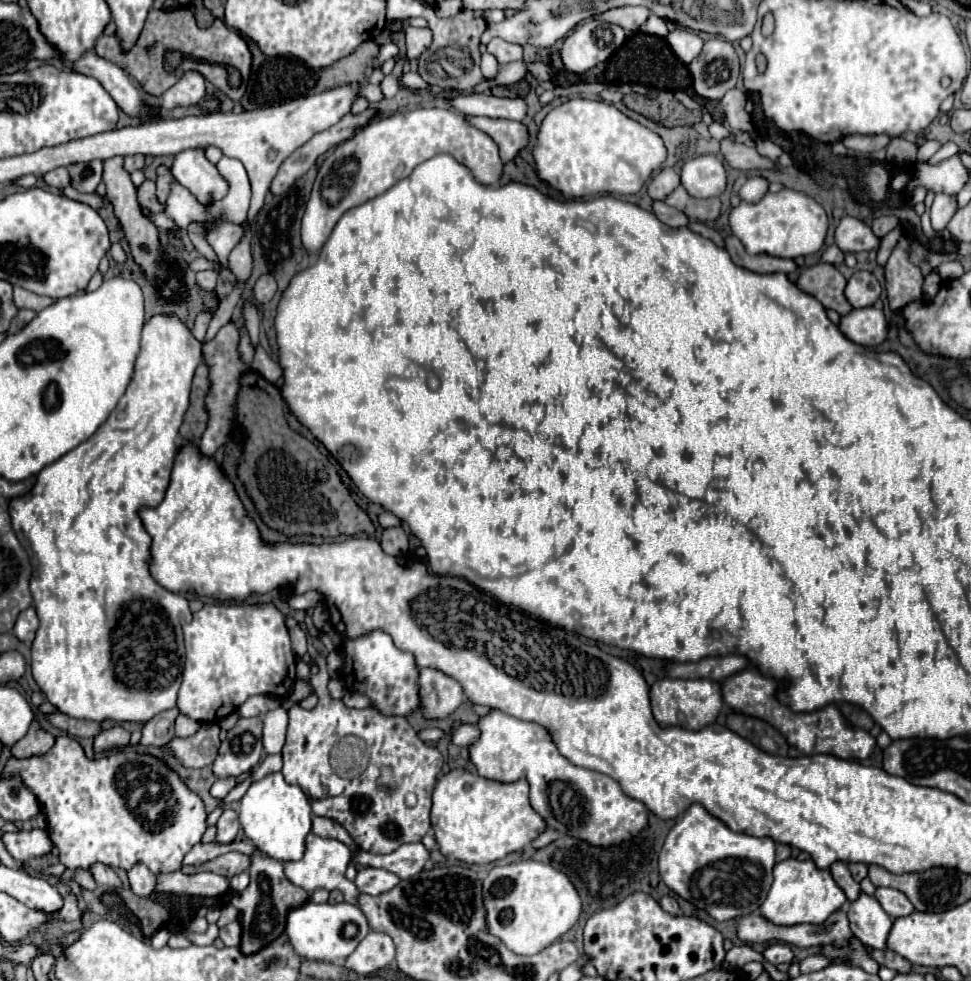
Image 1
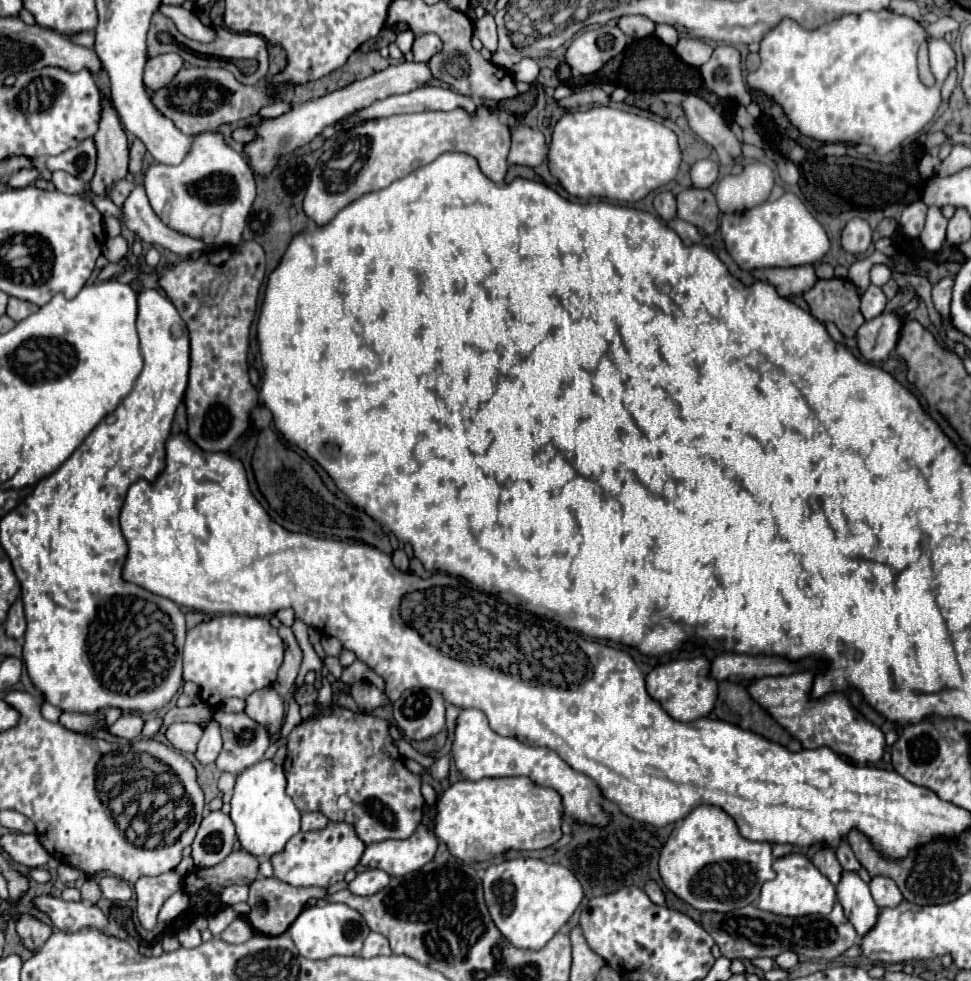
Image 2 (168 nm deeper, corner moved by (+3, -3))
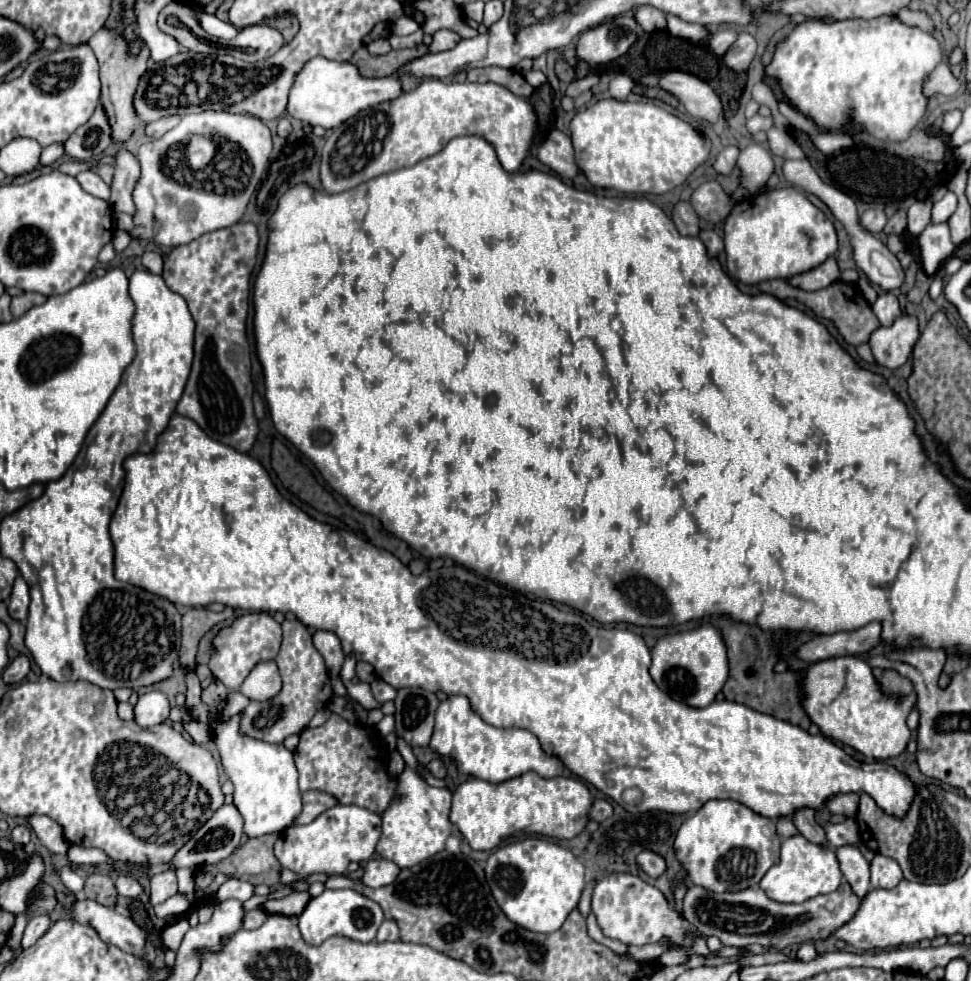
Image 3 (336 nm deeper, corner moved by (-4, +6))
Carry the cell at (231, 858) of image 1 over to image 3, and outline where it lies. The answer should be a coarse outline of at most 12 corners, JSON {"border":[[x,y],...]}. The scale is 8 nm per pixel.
{"border":[[277,834],[249,838],[231,860],[253,886],[279,882]]}

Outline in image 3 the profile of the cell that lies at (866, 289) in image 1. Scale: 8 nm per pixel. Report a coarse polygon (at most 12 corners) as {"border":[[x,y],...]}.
{"border":[[881,292],[873,312],[881,326],[901,316],[897,296]]}

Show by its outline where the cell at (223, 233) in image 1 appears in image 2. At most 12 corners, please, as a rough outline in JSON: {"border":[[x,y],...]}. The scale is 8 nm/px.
{"border":[[142,185],[126,199],[126,227],[146,243],[180,257],[212,249],[200,239],[164,227]]}

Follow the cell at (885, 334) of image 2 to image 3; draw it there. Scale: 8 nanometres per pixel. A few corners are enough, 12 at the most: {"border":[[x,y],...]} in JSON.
{"border":[[903,314],[877,328],[869,346],[879,366],[895,370],[909,360],[917,318]]}

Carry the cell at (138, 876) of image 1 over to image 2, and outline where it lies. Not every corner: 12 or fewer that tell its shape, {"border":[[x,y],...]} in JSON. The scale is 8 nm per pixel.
{"border":[[172,869],[134,885],[138,919],[154,929],[164,901],[182,887]]}

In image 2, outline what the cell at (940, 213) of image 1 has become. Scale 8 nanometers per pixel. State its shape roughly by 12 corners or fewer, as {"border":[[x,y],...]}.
{"border":[[928,207],[920,241],[938,251],[946,239],[948,219],[942,209]]}

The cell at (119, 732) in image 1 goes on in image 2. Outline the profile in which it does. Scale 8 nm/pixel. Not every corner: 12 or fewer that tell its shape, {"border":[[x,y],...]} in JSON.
{"border":[[122,717],[108,727],[108,733],[136,739],[142,731],[142,717]]}

